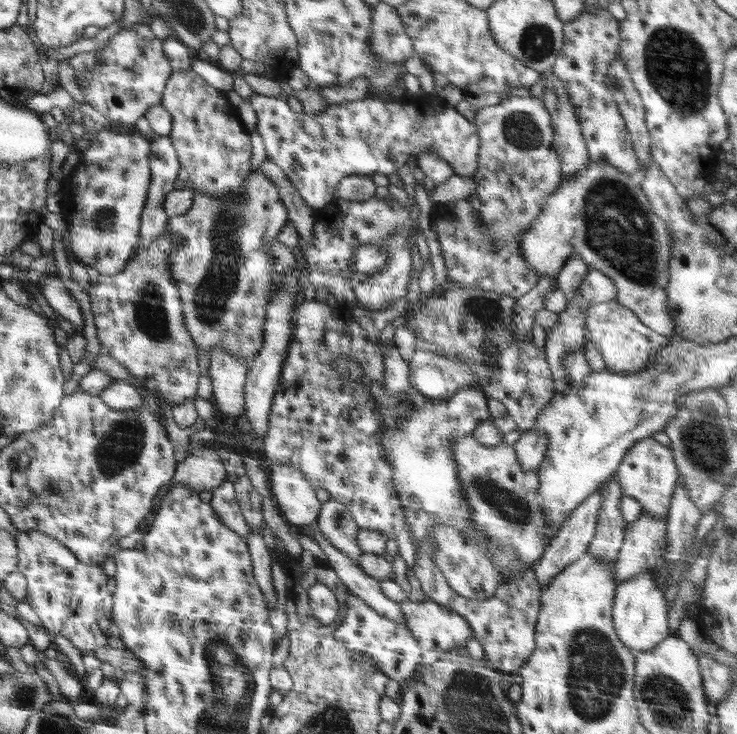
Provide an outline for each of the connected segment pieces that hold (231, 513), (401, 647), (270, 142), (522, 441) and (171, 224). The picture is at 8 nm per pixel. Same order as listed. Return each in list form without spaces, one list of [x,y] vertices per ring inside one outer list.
[[[226,479],[220,486],[211,490],[212,498],[210,504],[217,514],[217,517],[230,530],[236,534],[245,536],[249,533],[250,527],[245,521],[244,515],[240,510],[240,505],[236,500],[235,488],[230,479]]]
[[[353,593],[346,596],[346,605],[348,605],[346,617],[342,626],[334,630],[334,639],[342,642],[344,647],[352,653],[364,653],[388,678],[396,680],[403,687],[406,686],[421,669],[420,662],[423,653],[416,639],[412,637],[412,633],[402,624],[374,612],[366,602],[362,602]]]
[[[254,93],[250,97],[246,99],[248,104],[254,108],[256,111],[256,118],[258,119],[258,124],[256,124],[256,129],[258,129],[258,134],[262,137],[264,141],[264,146],[266,147],[266,156],[267,159],[270,159],[276,166],[278,166],[283,174],[288,178],[288,181],[298,190],[300,196],[303,198],[303,201],[314,209],[321,209],[323,206],[326,206],[328,202],[334,198],[338,183],[342,181],[342,179],[346,178],[349,175],[366,175],[373,176],[375,174],[394,174],[398,168],[402,168],[406,162],[408,162],[408,158],[412,155],[416,155],[418,157],[421,153],[426,153],[426,151],[430,150],[432,153],[436,153],[438,157],[442,160],[448,162],[448,165],[452,167],[452,171],[454,171],[454,175],[458,175],[461,177],[471,177],[475,171],[478,169],[478,150],[480,150],[480,137],[478,137],[476,125],[472,124],[470,120],[464,118],[464,116],[460,115],[455,107],[447,106],[444,99],[440,98],[437,95],[425,95],[421,99],[412,99],[407,102],[404,99],[392,99],[389,96],[384,94],[369,94],[368,96],[360,99],[358,101],[348,102],[344,105],[328,105],[324,112],[320,112],[320,114],[305,114],[305,112],[292,112],[287,102],[284,102],[281,98],[269,97],[263,94]]]
[[[533,427],[521,432],[519,441],[516,441],[513,447],[524,472],[530,472],[539,466],[545,457],[548,445],[547,436]]]
[[[260,170],[254,172],[254,174],[250,174],[250,176],[246,178],[244,192],[237,196],[237,203],[233,203],[230,198],[218,200],[202,191],[194,191],[193,205],[184,214],[169,217],[165,230],[167,230],[167,232],[173,232],[174,234],[180,234],[180,237],[182,237],[182,244],[180,244],[180,246],[172,252],[172,256],[169,257],[169,268],[171,268],[171,274],[174,274],[173,279],[175,280],[175,285],[180,295],[180,306],[182,307],[184,324],[194,341],[197,354],[201,354],[201,352],[205,350],[205,352],[210,352],[211,356],[211,349],[215,346],[219,346],[228,354],[233,354],[237,360],[245,364],[248,369],[253,365],[254,358],[256,358],[256,355],[263,347],[263,327],[265,326],[265,318],[267,317],[265,309],[267,307],[266,300],[269,300],[269,288],[271,288],[271,284],[273,284],[273,262],[271,261],[270,254],[268,254],[268,243],[279,236],[282,227],[287,222],[286,206],[284,206],[283,202],[280,200],[276,185],[274,185],[274,183]]]

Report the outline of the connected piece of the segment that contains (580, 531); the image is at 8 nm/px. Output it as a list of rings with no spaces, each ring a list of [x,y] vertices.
[[[602,486],[598,487],[594,491],[594,494],[588,496],[584,502],[581,502],[570,513],[566,522],[563,522],[558,534],[552,538],[550,544],[545,548],[543,555],[539,558],[539,563],[534,567],[538,584],[540,584],[540,590],[544,590],[544,587],[550,586],[550,582],[552,582],[555,574],[558,574],[571,562],[578,560],[587,552],[587,546],[594,538],[597,529],[597,518],[601,507],[601,492],[603,492]]]

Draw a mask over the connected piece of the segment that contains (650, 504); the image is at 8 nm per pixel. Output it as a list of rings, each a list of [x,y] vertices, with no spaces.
[[[653,438],[636,441],[623,456],[622,462],[615,472],[621,491],[624,495],[640,502],[643,512],[653,514],[655,518],[665,518],[671,505],[679,472],[673,461],[669,446],[665,446]]]

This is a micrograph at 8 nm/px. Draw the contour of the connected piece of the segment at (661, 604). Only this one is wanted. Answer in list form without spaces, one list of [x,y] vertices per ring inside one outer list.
[[[651,571],[629,578],[616,587],[612,625],[616,636],[634,654],[650,651],[673,632],[668,628],[668,603],[664,592],[655,585]]]

